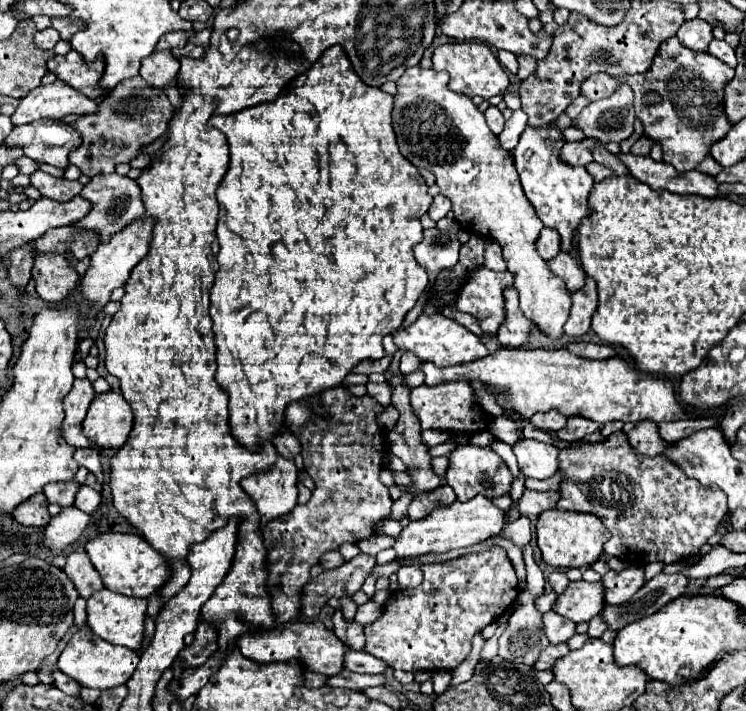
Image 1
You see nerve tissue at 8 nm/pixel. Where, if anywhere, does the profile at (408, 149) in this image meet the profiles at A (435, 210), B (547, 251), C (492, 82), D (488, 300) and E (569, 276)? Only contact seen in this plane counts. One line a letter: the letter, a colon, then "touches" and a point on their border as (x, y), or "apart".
A: touches (448, 198)
B: touches (536, 247)
C: touches (448, 83)
D: touches (512, 274)
E: touches (558, 277)

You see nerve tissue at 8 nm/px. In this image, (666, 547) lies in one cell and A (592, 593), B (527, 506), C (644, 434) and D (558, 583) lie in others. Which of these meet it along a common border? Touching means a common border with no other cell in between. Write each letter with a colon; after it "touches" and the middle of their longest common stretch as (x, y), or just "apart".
A: apart
B: touches (558, 498)
C: touches (637, 450)
D: apart

